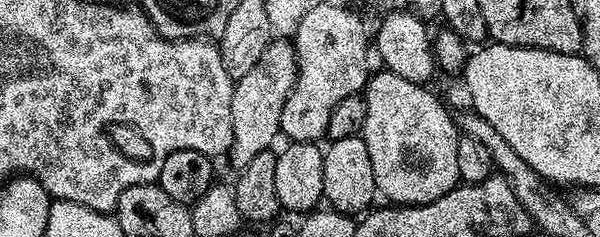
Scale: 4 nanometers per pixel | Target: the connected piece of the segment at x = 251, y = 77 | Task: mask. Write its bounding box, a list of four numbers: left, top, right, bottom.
[230,40,300,168]

